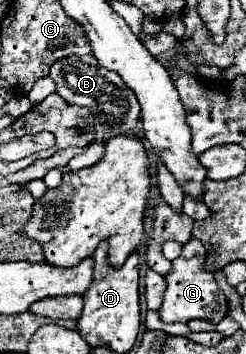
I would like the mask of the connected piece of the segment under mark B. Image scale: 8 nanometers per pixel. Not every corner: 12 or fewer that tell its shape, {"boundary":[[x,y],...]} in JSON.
{"boundary":[[94,55],[58,59],[58,95],[88,107],[96,141],[132,135],[140,105]]}

